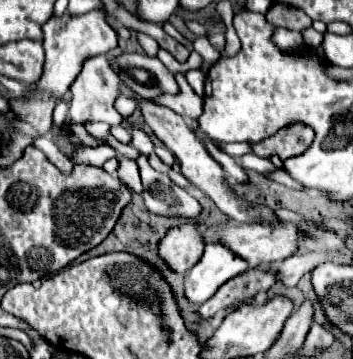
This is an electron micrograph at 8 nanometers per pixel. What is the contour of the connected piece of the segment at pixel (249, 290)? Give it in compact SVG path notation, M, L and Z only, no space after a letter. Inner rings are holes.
M254 267L242 275L236 275L234 279L226 281L212 299L202 303L198 309L202 319L212 317L216 311L230 307L234 301L246 301L254 297L258 291L268 291L276 283L276 273L272 269Z

